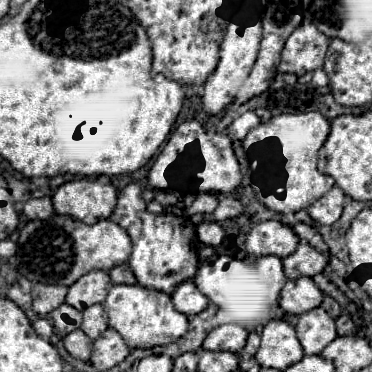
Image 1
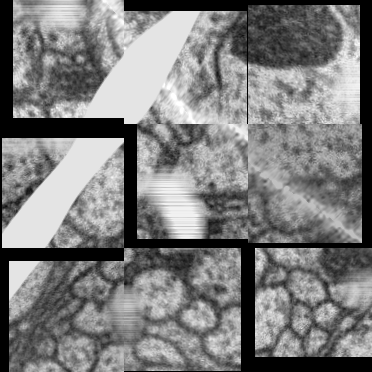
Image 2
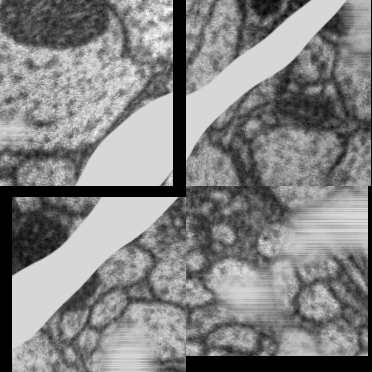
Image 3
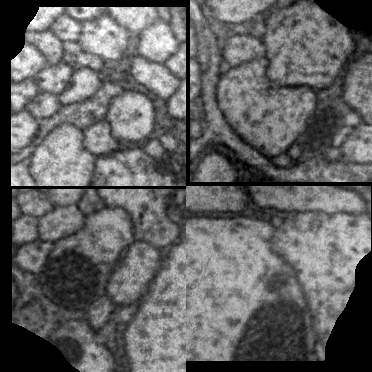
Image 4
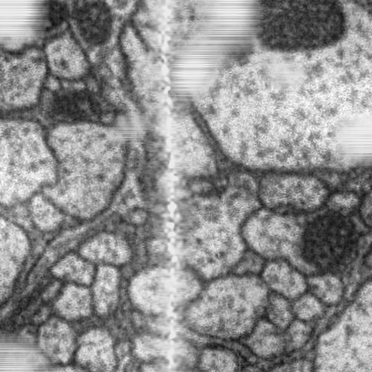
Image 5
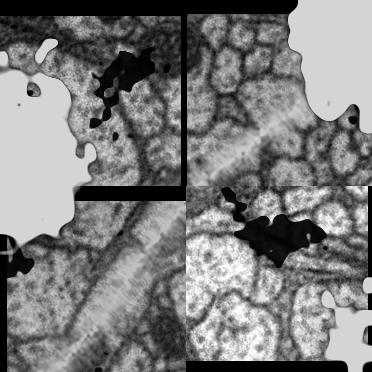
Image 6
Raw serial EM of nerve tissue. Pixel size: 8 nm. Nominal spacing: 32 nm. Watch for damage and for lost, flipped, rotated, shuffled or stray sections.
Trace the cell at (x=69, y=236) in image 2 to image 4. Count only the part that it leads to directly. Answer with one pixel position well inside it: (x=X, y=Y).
(x=239, y=49)

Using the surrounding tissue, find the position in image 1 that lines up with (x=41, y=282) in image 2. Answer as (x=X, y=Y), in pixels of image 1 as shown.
(x=355, y=256)

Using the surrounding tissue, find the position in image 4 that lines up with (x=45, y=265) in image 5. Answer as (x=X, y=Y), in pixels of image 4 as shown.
(x=198, y=24)

